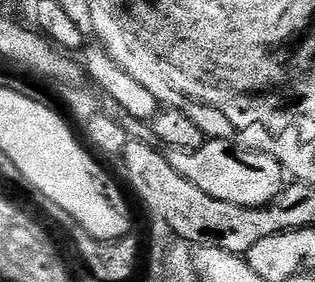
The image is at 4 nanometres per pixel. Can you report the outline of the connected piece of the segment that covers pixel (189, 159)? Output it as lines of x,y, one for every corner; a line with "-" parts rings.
205,139
200,148
174,148
167,153
170,166
182,174
198,190
206,190
210,198
230,202
234,206
262,208
282,191
286,184
286,173
277,160
270,154
249,148
243,142
231,140

